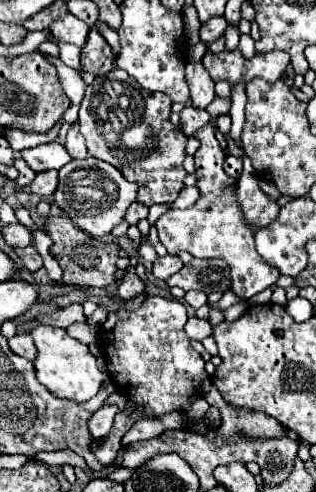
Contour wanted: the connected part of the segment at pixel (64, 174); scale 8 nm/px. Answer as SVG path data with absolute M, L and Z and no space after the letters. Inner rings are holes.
M87 156L83 160L71 160L59 170L59 186L53 194L53 204L67 214L83 232L93 236L109 234L125 216L125 210L137 196L137 186L127 182L115 166Z

